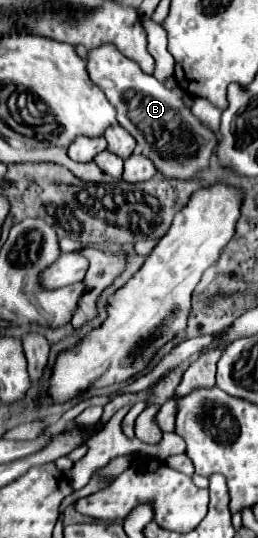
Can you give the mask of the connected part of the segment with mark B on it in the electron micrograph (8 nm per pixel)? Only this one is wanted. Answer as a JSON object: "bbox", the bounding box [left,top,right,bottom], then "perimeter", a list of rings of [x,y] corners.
{"bbox":[87,45,217,179],"perimeter":[[[113,45],[89,51],[87,71],[91,81],[117,107],[117,121],[121,127],[135,137],[135,153],[149,157],[159,173],[169,179],[193,179],[199,171],[209,169],[217,147],[217,135],[187,107],[181,87],[175,85],[167,89],[153,75],[143,73],[135,61],[121,55]]]}

